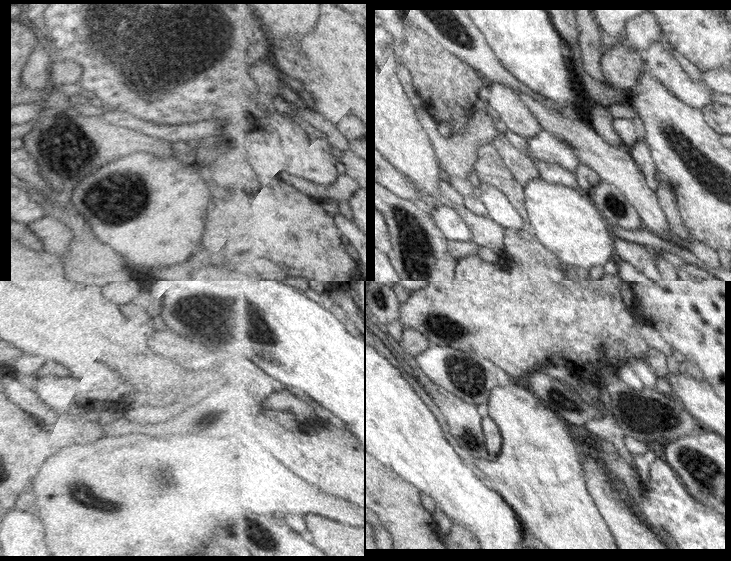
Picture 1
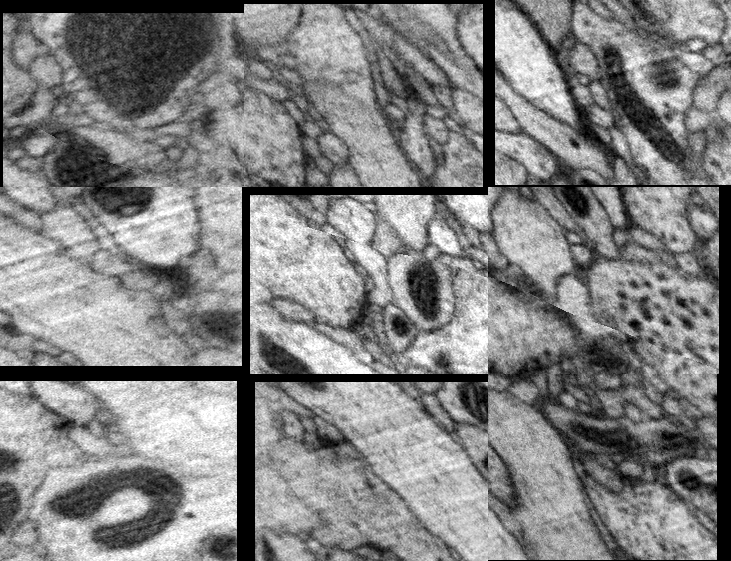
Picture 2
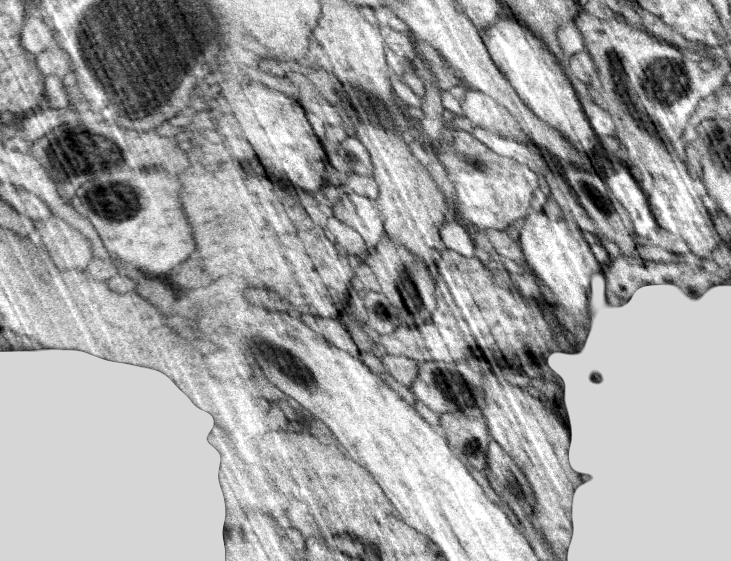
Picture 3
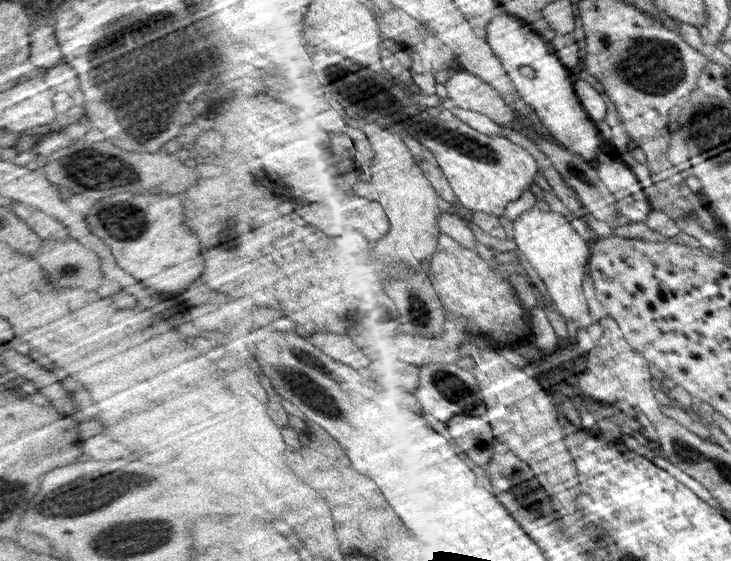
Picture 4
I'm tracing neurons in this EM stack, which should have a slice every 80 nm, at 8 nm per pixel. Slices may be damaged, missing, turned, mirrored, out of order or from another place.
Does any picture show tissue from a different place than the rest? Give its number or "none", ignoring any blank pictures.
none

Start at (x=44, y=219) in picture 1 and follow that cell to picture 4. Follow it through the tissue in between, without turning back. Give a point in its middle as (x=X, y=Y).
(x=74, y=267)

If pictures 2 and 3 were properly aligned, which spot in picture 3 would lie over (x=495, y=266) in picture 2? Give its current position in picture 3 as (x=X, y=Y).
(x=520, y=271)

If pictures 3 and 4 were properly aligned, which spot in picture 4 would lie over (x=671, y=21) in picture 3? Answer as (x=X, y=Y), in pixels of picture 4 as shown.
(x=663, y=4)

